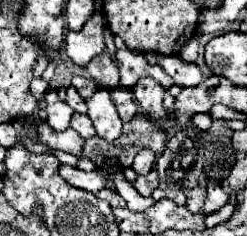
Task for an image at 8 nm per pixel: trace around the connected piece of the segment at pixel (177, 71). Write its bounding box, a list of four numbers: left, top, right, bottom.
[157,55,203,87]

